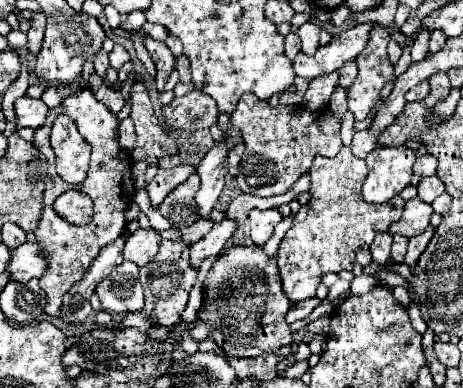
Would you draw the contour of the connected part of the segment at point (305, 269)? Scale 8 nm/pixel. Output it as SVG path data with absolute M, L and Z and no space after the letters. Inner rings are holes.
M344 146L336 158L314 158L314 166L310 168L312 198L308 206L302 206L294 216L294 226L286 232L278 250L282 286L292 302L314 298L324 274L352 270L356 252L360 248L370 248L376 234L388 232L388 228L400 220L404 208L404 200L400 196L394 196L386 204L364 202L364 174L366 162L352 156L352 150L348 146Z

